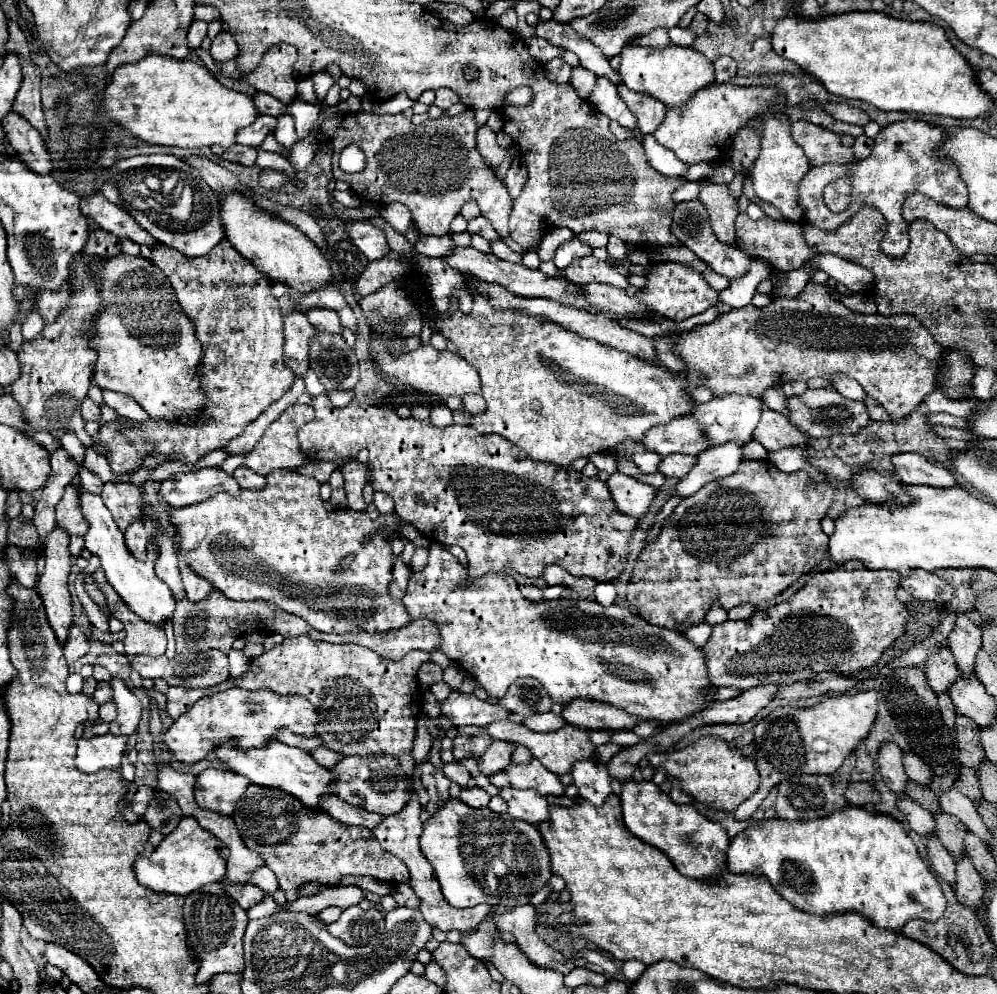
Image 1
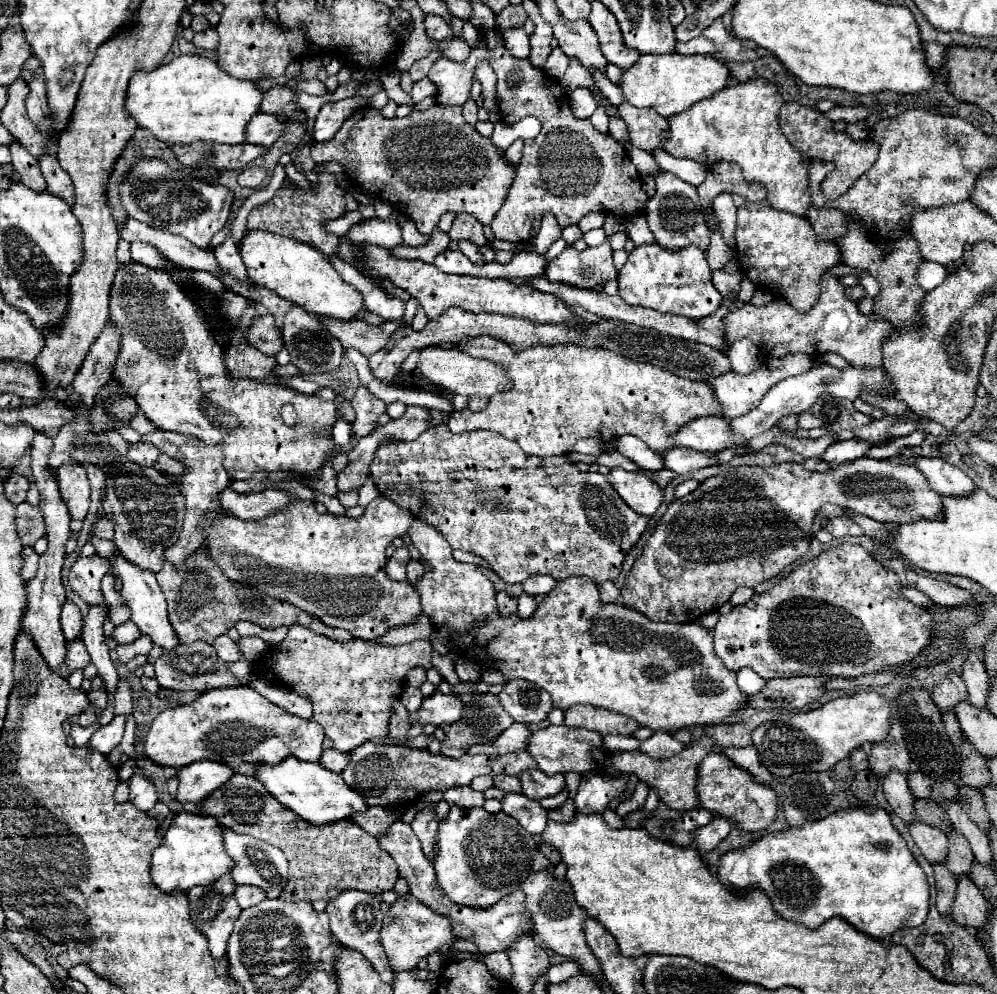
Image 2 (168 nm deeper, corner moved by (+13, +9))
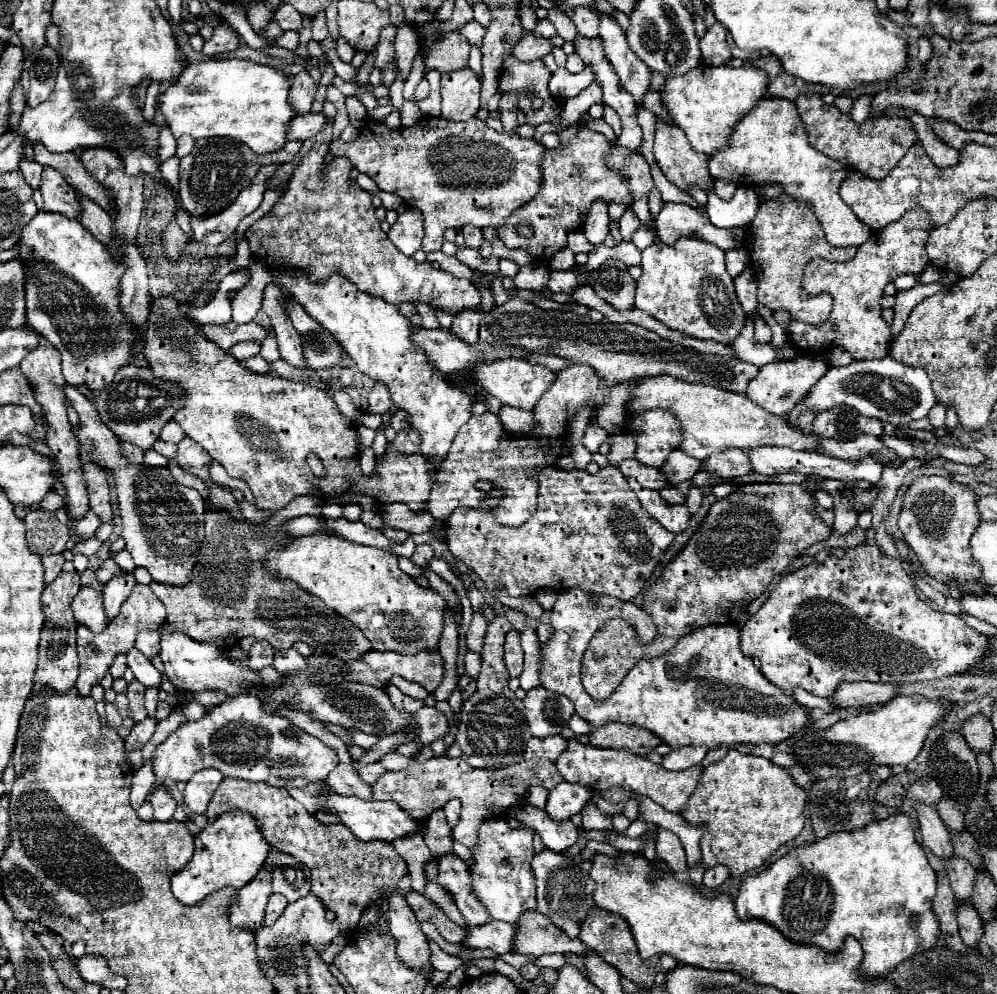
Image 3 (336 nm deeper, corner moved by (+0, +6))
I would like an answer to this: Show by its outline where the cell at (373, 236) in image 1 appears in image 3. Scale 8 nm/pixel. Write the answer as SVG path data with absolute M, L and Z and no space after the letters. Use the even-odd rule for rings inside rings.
M405 209L403 213L399 213L397 223L389 229L387 235L401 253L413 255L415 251L421 249L421 239L423 239L421 213L417 209Z

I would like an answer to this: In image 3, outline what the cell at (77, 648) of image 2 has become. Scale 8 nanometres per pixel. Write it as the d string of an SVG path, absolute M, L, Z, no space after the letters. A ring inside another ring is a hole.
M137 583L133 587L133 593L129 595L129 599L123 603L121 613L107 625L107 629L101 635L93 635L91 631L87 631L87 627L77 625L76 648L79 656L79 676L77 678L77 691L81 691L81 695L87 695L89 689L99 683L103 679L103 675L109 671L113 659L117 653L127 653L133 645L135 645L135 637L141 629L159 629L159 625L165 621L165 607L163 603L153 595L153 591L149 589L149 585Z

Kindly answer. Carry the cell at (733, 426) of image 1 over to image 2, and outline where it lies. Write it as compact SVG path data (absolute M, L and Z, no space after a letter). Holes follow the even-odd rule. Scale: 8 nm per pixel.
M802 352L798 354L788 354L784 358L772 358L772 360L764 360L762 366L750 374L736 374L736 372L728 372L716 380L712 380L716 398L720 400L726 418L736 418L736 416L744 416L748 414L752 408L756 408L760 404L760 400L764 398L764 394L780 380L788 378L788 376L796 376L796 374L804 374L806 370L810 370L814 366L814 358L806 356Z

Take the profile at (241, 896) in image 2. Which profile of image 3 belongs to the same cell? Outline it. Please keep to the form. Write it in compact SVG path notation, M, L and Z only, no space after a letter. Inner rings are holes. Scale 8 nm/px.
M271 895L269 903L267 903L267 909L265 909L265 925L275 923L277 917L283 913L285 905L287 905L287 899L283 895Z

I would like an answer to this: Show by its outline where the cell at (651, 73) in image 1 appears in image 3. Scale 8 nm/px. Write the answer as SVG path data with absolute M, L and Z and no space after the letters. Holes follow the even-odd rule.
M699 65L685 75L665 75L663 91L659 91L661 105L667 109L671 121L681 127L691 145L713 155L721 149L735 127L735 123L753 109L753 105L767 95L767 73L757 67L709 67Z

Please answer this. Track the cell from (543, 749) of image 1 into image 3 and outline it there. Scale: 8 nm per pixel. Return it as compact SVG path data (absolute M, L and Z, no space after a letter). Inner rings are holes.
M567 739L567 749L555 759L555 765L561 777L569 783L587 785L593 791L609 789L611 785L623 785L627 789L633 789L637 793L651 797L657 805L665 807L671 813L679 813L685 809L685 803L689 795L693 793L693 787L697 787L697 779L701 779L701 771L703 771L701 763L685 771L667 771L631 751L611 749L611 747L593 747L591 743L583 745L579 739Z

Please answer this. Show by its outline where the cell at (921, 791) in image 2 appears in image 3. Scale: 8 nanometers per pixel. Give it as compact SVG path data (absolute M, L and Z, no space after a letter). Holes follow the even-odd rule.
M943 797L937 801L937 813L939 817L943 819L943 823L949 827L949 829L955 829L955 831L963 831L963 813L957 805L957 801L949 797Z

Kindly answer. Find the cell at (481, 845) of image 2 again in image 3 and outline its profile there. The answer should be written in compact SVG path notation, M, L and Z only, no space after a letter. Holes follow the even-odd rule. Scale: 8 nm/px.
M505 817L485 819L479 827L477 847L471 847L471 885L475 897L483 903L491 919L515 923L523 911L535 909L535 879L531 869L533 851L533 833L525 827L511 829Z

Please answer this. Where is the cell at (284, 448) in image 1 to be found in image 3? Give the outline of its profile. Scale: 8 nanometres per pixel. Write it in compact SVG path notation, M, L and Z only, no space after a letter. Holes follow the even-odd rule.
M159 295L151 301L143 355L153 375L159 379L171 379L177 383L177 387L181 387L181 391L185 391L185 407L177 411L173 421L181 425L187 437L197 441L215 461L219 461L231 477L249 485L259 509L283 509L293 497L299 495L327 497L327 501L341 505L359 503L361 509L377 509L379 505L401 501L409 505L411 511L419 511L421 503L427 501L435 475L435 467L429 463L429 459L425 459L421 453L405 457L403 453L387 451L385 457L393 459L385 458L371 475L361 475L357 465L359 443L355 423L339 411L331 395L311 387L309 383L295 383L277 375L261 375L243 367L227 351L221 351L217 343L211 343L211 339L201 335L201 327L187 317L187 311L183 311L183 305L173 295ZM309 453L315 453L323 461L327 477L313 475L307 465Z

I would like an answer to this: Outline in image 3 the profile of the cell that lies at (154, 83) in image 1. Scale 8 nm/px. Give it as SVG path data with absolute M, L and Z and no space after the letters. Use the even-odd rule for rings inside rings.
M209 59L209 61L189 63L187 69L181 73L181 77L173 85L169 85L165 93L157 97L159 101L157 109L163 113L165 123L175 139L179 139L181 135L191 135L193 139L229 137L249 145L255 153L263 155L281 149L287 141L285 139L287 123L291 121L291 117L295 117L295 111L287 103L289 87L291 83L287 81L285 73L275 67L267 67L243 59Z

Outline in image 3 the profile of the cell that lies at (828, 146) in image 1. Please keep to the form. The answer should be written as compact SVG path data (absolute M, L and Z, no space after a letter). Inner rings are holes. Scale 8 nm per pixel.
M803 93L795 99L799 117L805 125L809 145L819 153L857 169L869 179L883 179L901 161L905 151L917 141L917 133L909 119L899 117L877 117L863 123L855 123L851 115L843 115L835 105L825 105L817 93Z

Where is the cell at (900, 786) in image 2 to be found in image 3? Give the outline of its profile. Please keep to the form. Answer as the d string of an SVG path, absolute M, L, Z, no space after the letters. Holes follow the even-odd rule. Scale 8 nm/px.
M913 803L915 813L917 813L917 823L919 823L919 831L923 837L923 843L941 859L949 859L953 855L953 847L949 843L949 831L945 827L945 823L939 819L935 807L927 805L927 803Z

